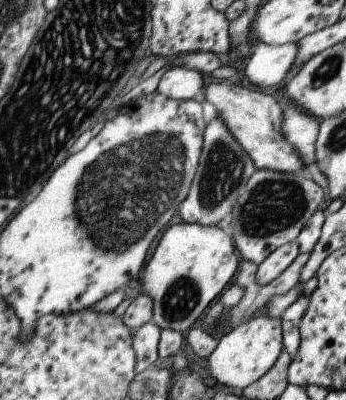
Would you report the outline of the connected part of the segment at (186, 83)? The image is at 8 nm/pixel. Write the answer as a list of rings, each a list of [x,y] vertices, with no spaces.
[[[172,67],[159,78],[155,91],[169,99],[186,100],[200,97],[204,88],[201,73],[186,67]]]

